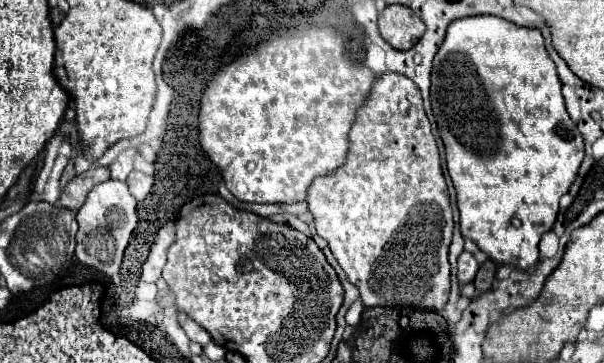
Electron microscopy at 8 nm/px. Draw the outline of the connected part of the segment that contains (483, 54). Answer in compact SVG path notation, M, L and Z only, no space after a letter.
M465 17L457 19L449 25L447 37L443 45L439 47L439 53L433 59L433 73L431 73L431 105L433 105L433 115L439 127L439 135L445 143L445 155L447 155L447 171L451 175L451 181L457 191L457 207L461 213L461 233L463 237L469 237L477 243L477 247L495 263L495 265L511 265L515 269L527 271L531 265L539 261L539 241L543 233L551 231L557 211L559 211L559 199L569 191L571 183L577 177L579 165L583 161L585 149L583 149L583 137L577 131L577 125L571 121L565 101L561 95L561 81L555 71L555 63L545 51L543 37L539 29L525 29L519 27L507 19L501 17Z

